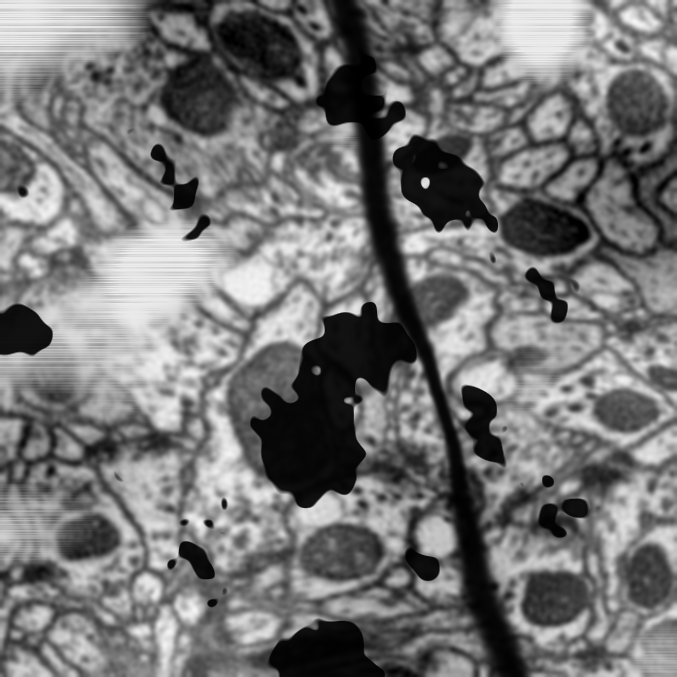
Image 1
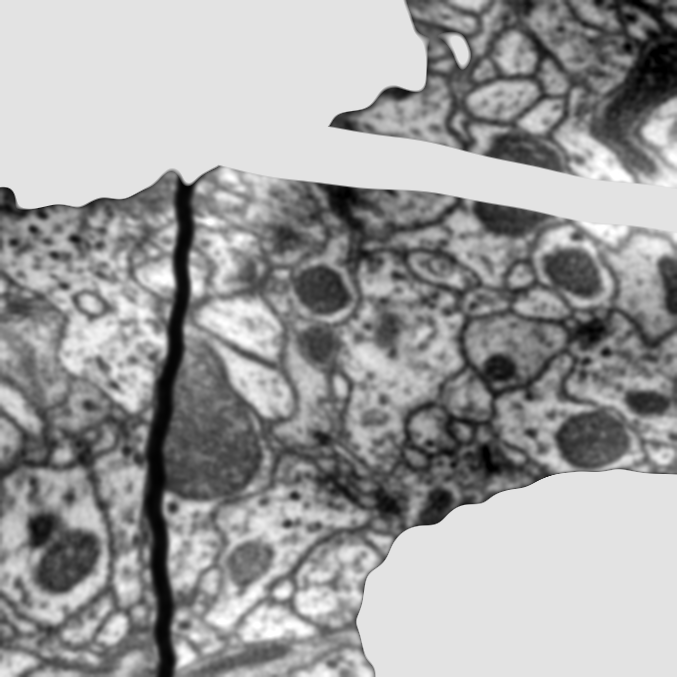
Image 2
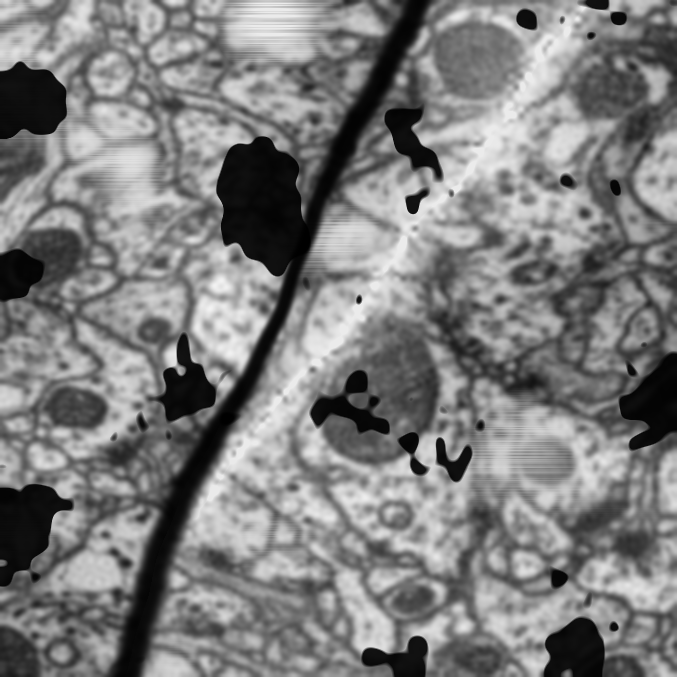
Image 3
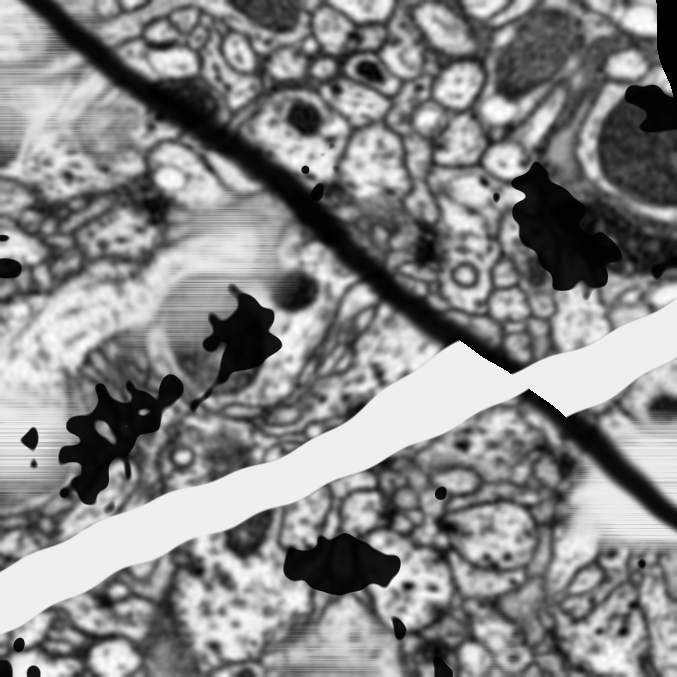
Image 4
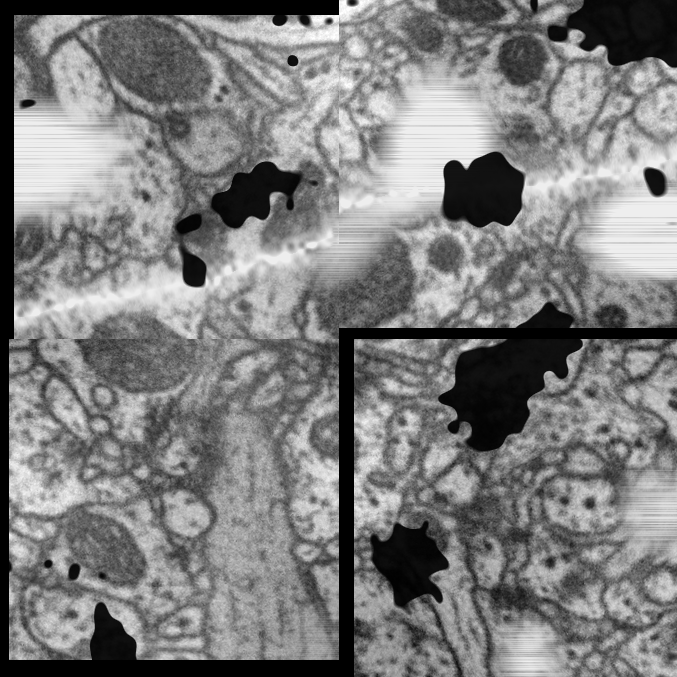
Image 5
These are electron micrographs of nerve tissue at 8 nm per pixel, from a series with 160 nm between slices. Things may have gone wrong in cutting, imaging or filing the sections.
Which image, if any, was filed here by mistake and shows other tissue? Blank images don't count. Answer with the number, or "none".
none

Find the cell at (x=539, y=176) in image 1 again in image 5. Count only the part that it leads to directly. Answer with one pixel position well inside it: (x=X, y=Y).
(x=666, y=109)

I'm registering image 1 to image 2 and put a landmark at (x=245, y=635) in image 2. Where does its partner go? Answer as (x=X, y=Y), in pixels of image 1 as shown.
(x=356, y=616)

